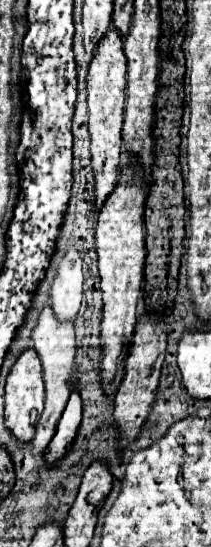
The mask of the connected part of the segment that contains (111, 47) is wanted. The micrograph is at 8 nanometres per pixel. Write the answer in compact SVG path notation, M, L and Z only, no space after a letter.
M110 30L104 40L98 44L90 70L88 70L88 132L90 132L90 154L92 154L92 172L94 172L94 202L96 212L106 202L108 194L116 188L120 172L120 146L122 146L122 120L124 120L124 52L122 38L116 30Z

